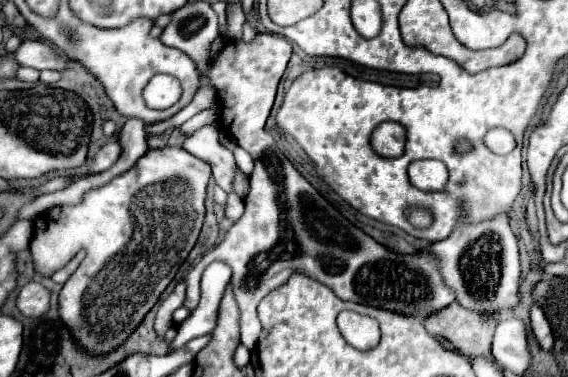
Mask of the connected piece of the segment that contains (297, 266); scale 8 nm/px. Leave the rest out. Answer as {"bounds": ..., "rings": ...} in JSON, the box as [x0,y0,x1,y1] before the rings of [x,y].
{"bounds":[185,34,455,350],"rings":[[[257,34],[251,42],[243,40],[227,40],[223,50],[217,54],[217,58],[211,62],[209,78],[217,92],[219,108],[221,108],[221,124],[227,126],[227,132],[237,140],[241,148],[245,148],[253,160],[255,168],[249,176],[251,180],[251,194],[245,198],[245,214],[229,228],[225,242],[221,242],[211,252],[203,254],[203,258],[185,274],[187,294],[185,294],[185,308],[195,310],[199,304],[199,280],[203,270],[213,260],[225,260],[233,268],[233,292],[235,300],[241,310],[241,344],[245,344],[249,350],[255,350],[259,335],[262,330],[259,318],[257,318],[257,304],[277,286],[285,284],[285,280],[291,276],[291,272],[303,272],[321,284],[333,288],[333,292],[341,300],[361,302],[383,310],[393,310],[401,314],[415,314],[419,318],[425,318],[451,302],[455,302],[453,292],[441,284],[441,276],[437,272],[437,264],[425,256],[425,252],[417,252],[413,256],[403,256],[389,252],[379,242],[375,242],[371,236],[363,234],[359,228],[349,224],[297,170],[295,166],[283,156],[283,152],[277,148],[275,138],[265,132],[265,120],[271,112],[277,84],[285,72],[285,66],[291,58],[291,44],[279,36],[279,34]]]}

